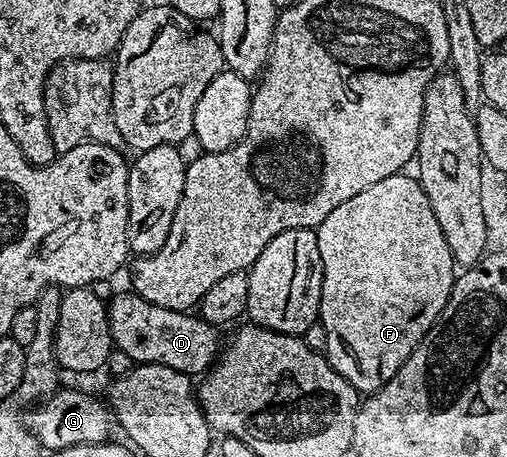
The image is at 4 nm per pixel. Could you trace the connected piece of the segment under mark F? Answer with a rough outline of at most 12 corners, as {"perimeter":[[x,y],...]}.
{"perimeter":[[399,172],[316,227],[324,353],[375,394],[456,263]]}

